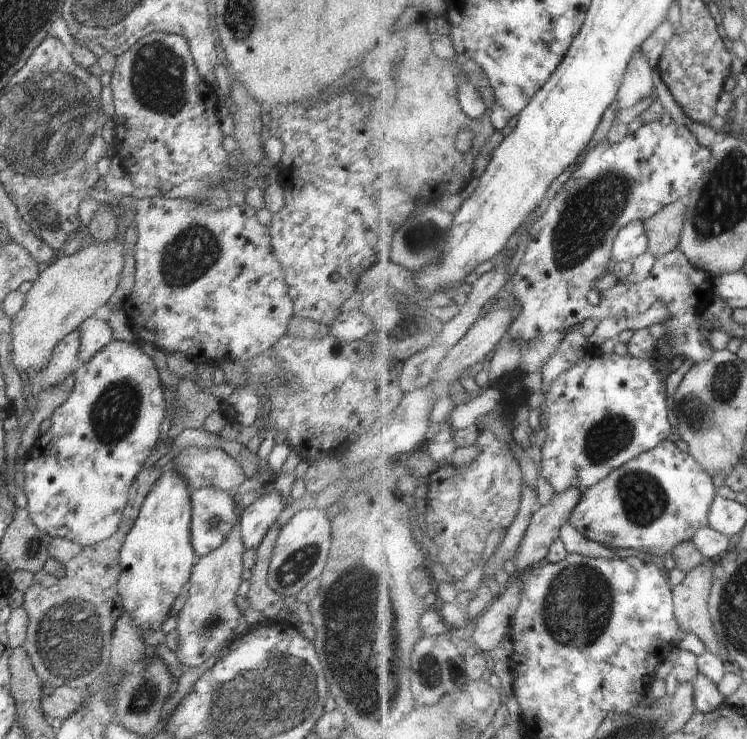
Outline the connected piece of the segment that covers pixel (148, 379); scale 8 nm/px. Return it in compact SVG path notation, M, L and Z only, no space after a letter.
M137 340L110 341L102 350L94 353L85 363L78 364L74 372L75 385L68 395L67 401L63 402L51 416L51 427L35 440L33 447L29 448L26 455L28 461L24 462L23 471L25 474L24 492L27 498L27 509L34 523L42 532L48 533L52 538L62 537L83 547L91 547L105 541L118 530L122 511L127 505L127 498L131 484L136 475L143 469L148 456L153 453L159 442L160 424L168 414L169 404L164 400L164 384L161 382L159 371L152 359L137 345Z

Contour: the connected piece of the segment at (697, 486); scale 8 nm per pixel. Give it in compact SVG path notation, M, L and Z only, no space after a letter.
M667 439L655 449L611 472L606 480L586 490L575 506L570 522L588 538L615 551L619 548L640 551L644 551L644 548L656 548L673 552L683 542L692 541L696 533L709 524L711 508L717 497L712 478L692 453L683 452L672 439Z

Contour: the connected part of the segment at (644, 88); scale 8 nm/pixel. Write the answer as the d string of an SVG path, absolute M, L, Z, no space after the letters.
M643 50L638 53L629 66L627 77L619 92L618 104L621 110L638 106L644 98L655 99L655 70Z

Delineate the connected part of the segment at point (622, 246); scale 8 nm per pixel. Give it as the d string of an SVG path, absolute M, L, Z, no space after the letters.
M646 221L631 222L620 232L613 250L614 264L633 261L650 249L651 240Z

